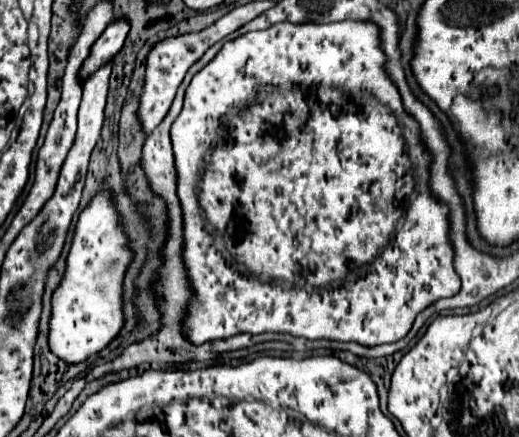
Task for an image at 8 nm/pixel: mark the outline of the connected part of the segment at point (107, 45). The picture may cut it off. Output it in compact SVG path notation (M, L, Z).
M116 19L110 23L110 27L100 35L98 43L94 43L94 51L90 51L90 59L86 59L86 75L94 73L102 63L108 63L124 45L126 37L130 33L128 19Z

